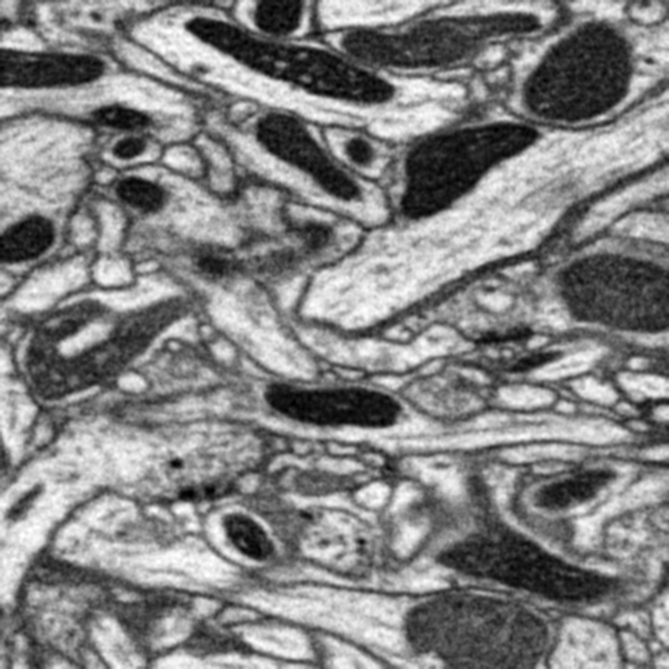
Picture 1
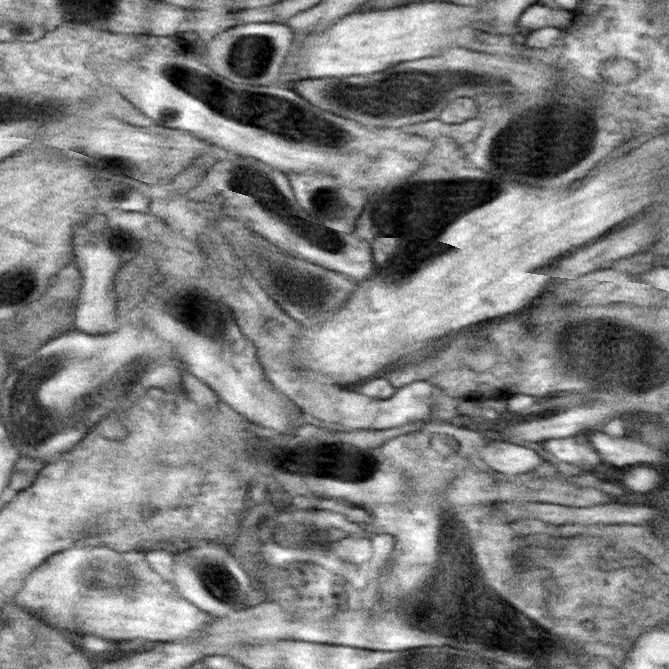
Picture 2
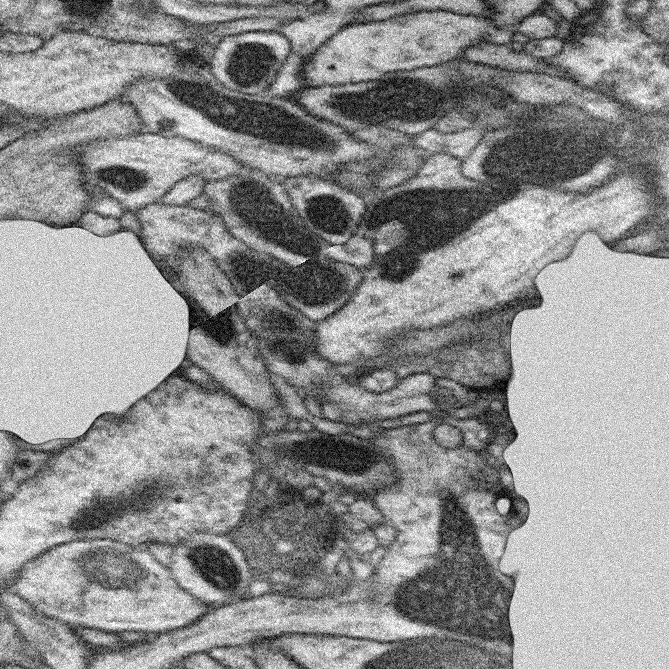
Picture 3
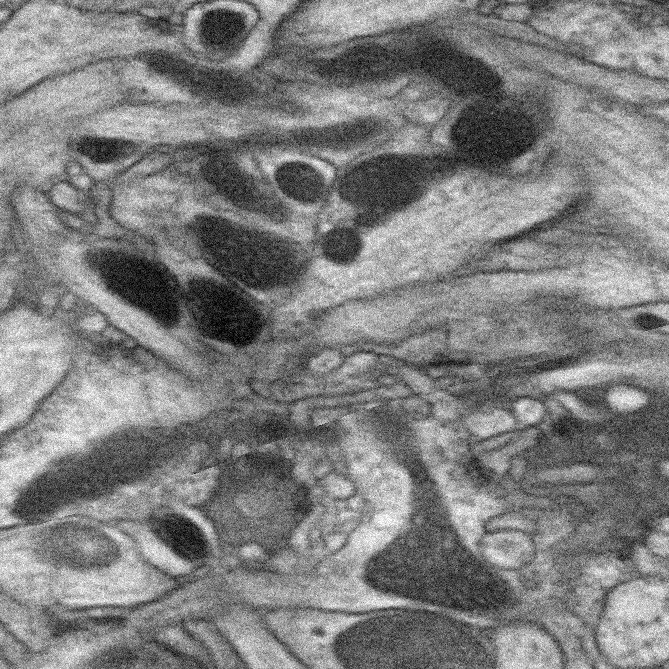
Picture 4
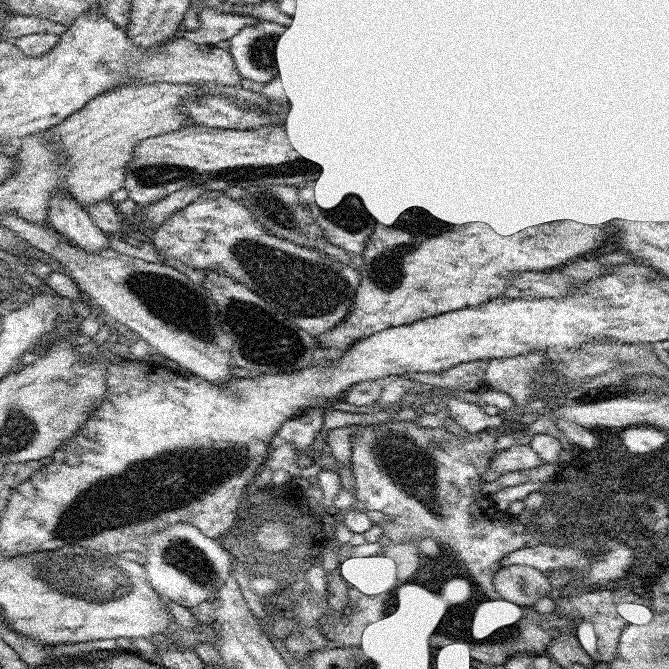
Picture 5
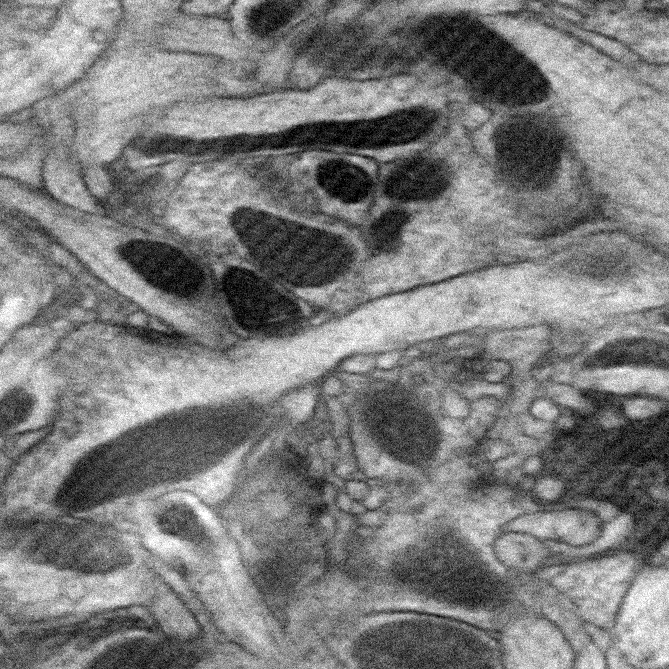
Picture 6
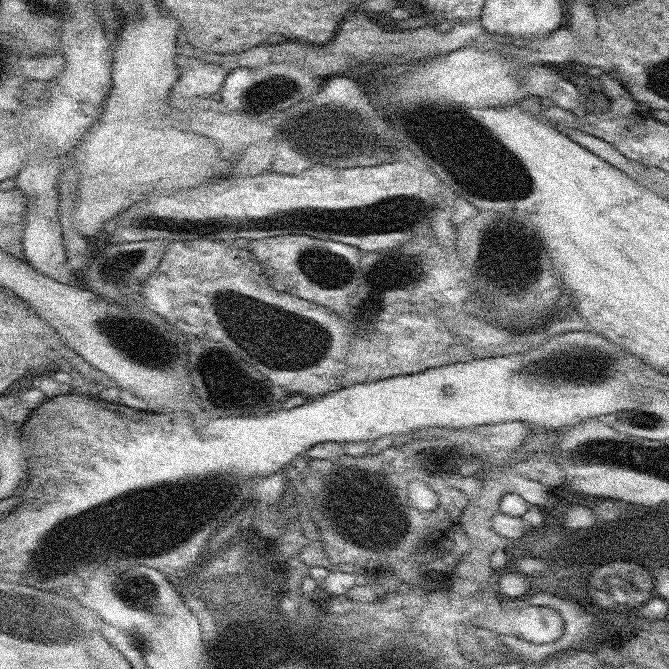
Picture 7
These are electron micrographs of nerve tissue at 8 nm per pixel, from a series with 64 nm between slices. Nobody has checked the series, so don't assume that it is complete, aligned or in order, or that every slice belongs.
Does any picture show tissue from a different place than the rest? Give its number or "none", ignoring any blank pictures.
none

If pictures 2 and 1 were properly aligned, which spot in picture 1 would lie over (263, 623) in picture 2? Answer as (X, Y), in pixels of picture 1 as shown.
(289, 571)

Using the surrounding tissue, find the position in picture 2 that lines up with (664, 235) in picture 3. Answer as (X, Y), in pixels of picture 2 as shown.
(639, 238)

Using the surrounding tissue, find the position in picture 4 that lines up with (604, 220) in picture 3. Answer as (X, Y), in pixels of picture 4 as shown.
(546, 195)

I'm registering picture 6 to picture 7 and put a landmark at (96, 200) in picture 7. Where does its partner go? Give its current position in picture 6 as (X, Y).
(113, 126)

